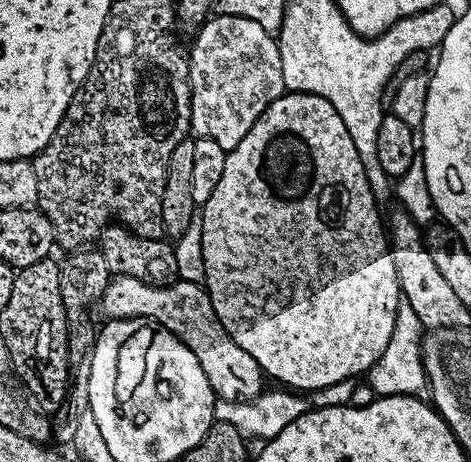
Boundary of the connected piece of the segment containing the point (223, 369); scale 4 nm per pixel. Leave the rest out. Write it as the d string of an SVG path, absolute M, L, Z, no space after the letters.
M115 276L110 286L102 292L100 308L107 313L105 315L107 318L144 317L176 334L189 347L192 355L200 359L200 367L204 367L204 375L208 375L208 383L214 388L215 398L237 402L239 399L255 399L264 393L262 388L264 374L261 367L256 363L256 359L252 359L252 355L248 355L248 351L244 351L244 347L240 347L230 338L201 284L178 279L169 285L149 285L140 279Z

